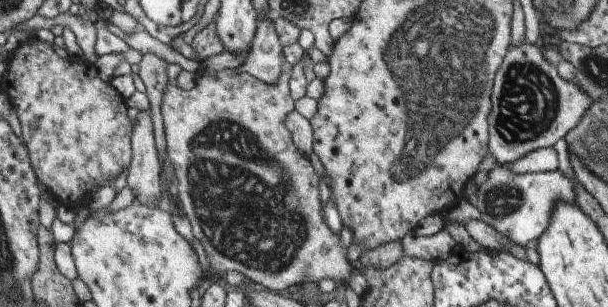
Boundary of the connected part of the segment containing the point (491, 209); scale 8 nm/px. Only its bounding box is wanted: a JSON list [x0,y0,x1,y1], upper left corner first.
[474,165,575,247]

